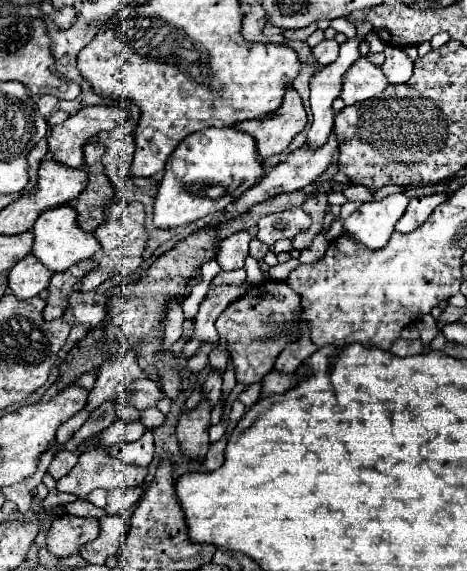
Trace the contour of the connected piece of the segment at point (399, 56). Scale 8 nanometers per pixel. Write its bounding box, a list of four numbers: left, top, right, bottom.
[382,47,414,85]

